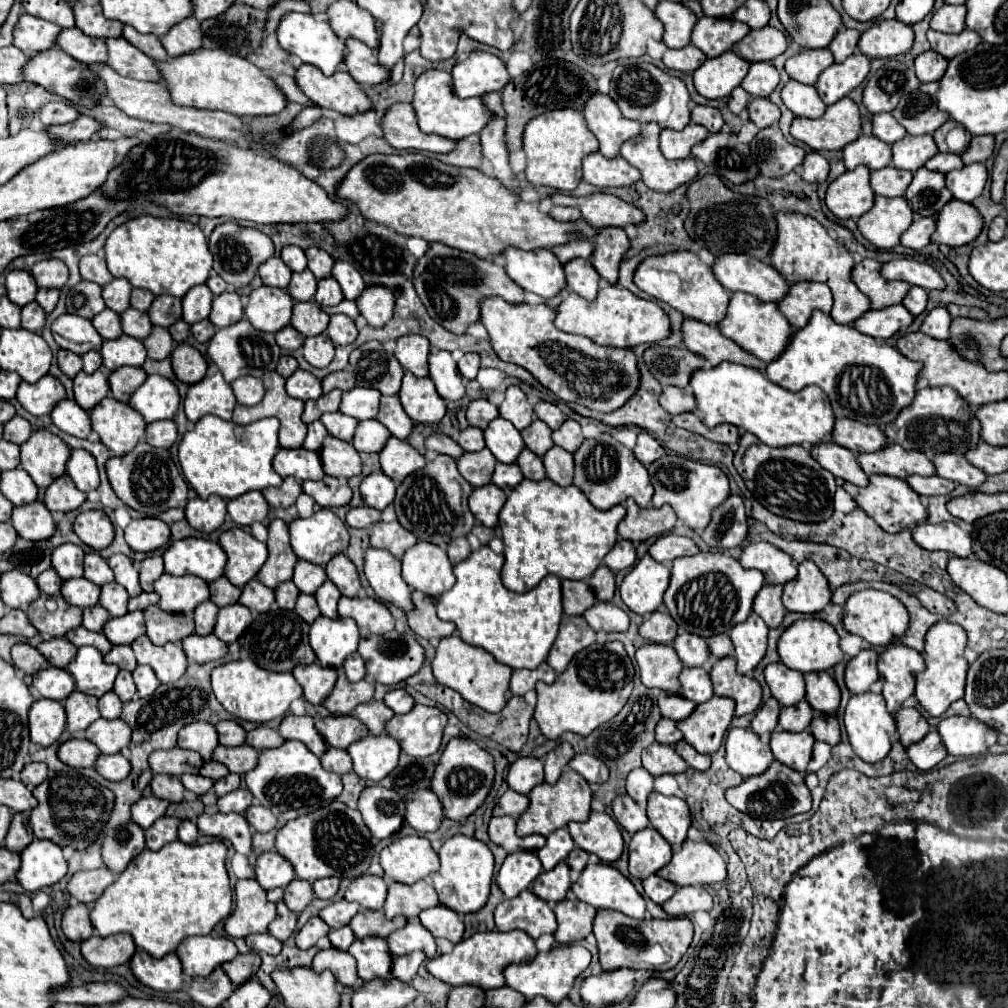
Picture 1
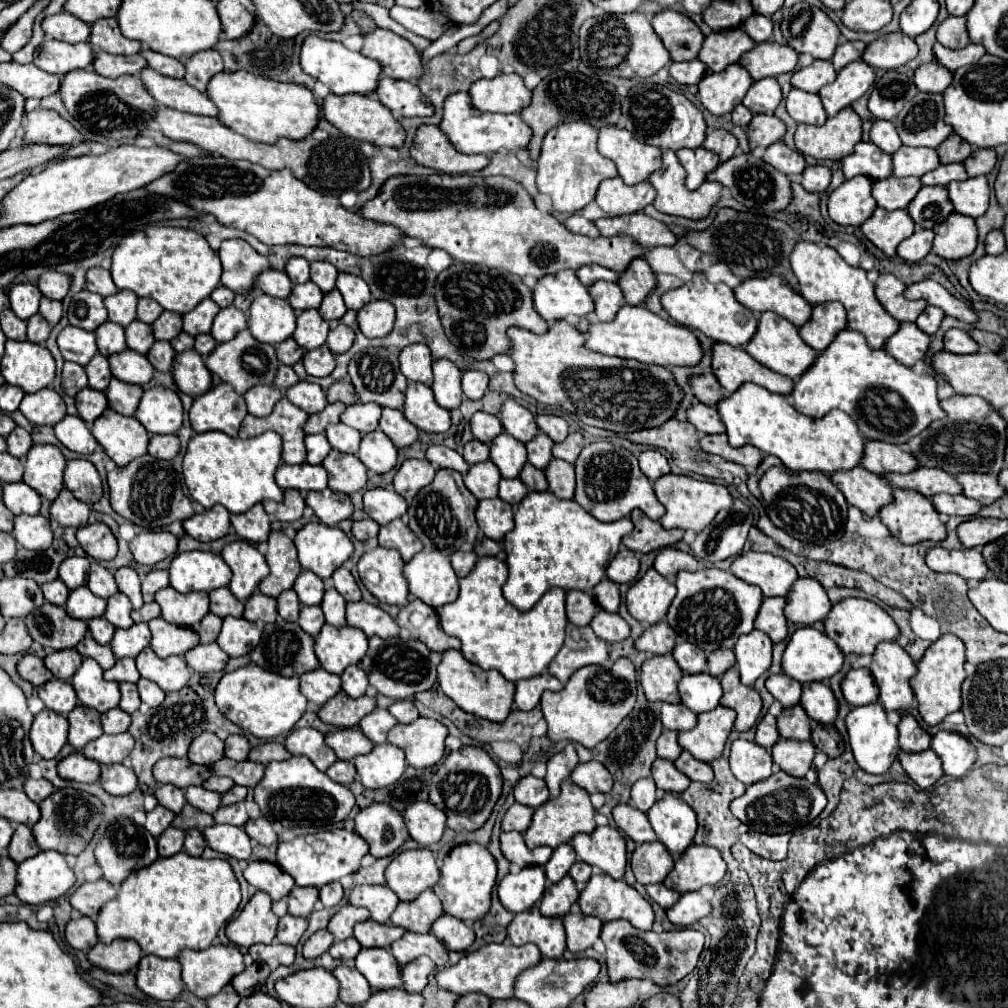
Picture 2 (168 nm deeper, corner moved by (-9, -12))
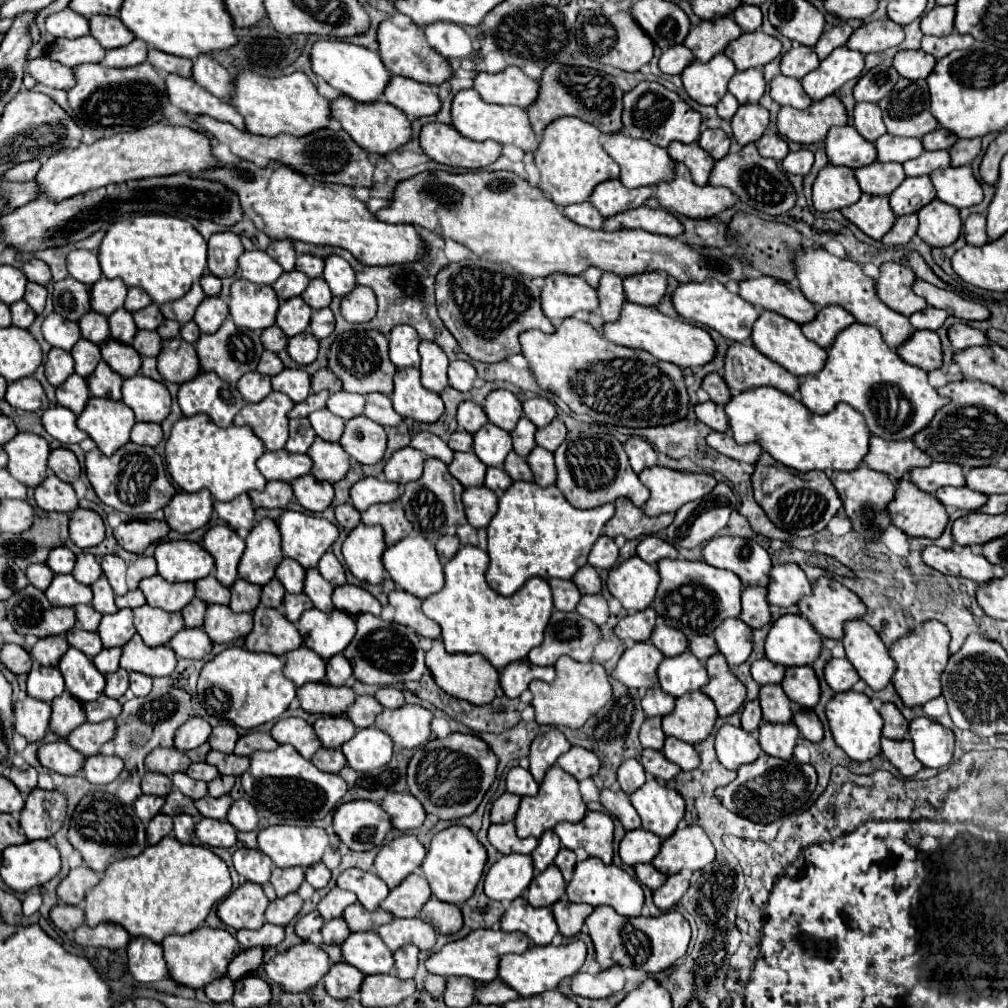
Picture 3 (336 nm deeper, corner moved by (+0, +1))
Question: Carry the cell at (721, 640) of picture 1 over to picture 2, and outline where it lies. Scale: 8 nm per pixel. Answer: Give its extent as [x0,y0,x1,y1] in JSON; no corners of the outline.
[708,650,736,676]

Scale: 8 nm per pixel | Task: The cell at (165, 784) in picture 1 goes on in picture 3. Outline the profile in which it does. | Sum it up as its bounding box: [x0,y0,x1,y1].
[141,771,171,797]

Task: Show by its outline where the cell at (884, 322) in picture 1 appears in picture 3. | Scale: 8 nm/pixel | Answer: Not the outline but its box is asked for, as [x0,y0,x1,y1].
[897,331,943,371]

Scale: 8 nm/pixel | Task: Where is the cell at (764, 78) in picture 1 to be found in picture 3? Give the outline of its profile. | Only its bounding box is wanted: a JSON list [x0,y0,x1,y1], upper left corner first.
[729,69,765,103]

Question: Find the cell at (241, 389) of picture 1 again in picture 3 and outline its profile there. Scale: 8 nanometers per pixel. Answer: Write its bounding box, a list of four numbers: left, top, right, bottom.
[237,371,271,403]

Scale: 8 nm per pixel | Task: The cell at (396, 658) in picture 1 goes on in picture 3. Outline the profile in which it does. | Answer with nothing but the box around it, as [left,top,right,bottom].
[343,613,425,685]

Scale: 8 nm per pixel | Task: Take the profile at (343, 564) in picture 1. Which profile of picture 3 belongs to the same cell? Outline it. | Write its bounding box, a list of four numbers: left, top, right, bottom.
[317,551,345,587]

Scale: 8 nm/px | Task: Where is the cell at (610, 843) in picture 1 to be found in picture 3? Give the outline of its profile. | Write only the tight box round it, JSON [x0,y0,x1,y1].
[555,811,613,863]

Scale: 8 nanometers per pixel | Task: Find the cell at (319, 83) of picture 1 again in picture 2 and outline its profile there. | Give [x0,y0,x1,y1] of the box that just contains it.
[322,94,404,146]

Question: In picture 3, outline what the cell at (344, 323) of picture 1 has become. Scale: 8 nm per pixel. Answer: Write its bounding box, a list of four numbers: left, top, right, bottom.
[311,307,335,339]

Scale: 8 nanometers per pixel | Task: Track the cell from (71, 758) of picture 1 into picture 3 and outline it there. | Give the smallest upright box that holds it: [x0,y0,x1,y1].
[37,741,85,775]

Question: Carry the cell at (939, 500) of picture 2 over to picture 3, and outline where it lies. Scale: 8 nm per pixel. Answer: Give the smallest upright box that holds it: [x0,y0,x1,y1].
[935,487,987,511]

